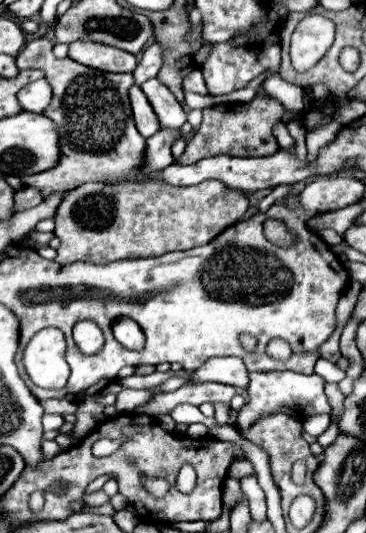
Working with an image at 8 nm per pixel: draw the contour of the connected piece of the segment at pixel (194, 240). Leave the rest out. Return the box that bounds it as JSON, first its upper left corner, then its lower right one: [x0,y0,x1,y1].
[54,179,246,265]

